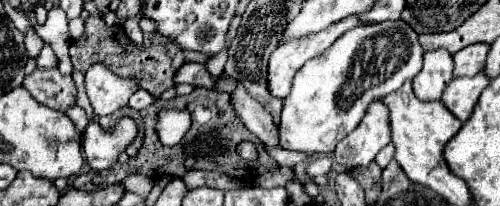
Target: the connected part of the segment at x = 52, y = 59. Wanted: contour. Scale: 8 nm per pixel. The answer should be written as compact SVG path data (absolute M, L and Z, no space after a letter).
M44 46L44 50L40 52L38 60L36 60L38 68L56 68L58 66L58 58L56 54L50 50L50 46Z

